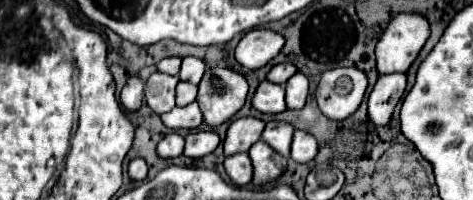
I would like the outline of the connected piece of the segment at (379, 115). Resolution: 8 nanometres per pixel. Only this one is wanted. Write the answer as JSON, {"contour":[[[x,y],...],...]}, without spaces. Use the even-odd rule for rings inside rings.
{"contour":[[[387,73],[381,75],[377,85],[369,95],[369,119],[381,127],[387,125],[395,105],[403,97],[407,87],[407,73]]]}

